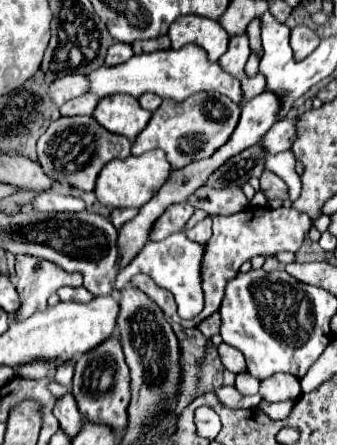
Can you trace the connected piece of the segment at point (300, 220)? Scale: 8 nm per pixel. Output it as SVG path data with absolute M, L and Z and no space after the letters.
M246 208L244 212L238 212L238 214L232 214L232 216L214 216L214 232L212 232L212 238L206 242L206 282L204 282L204 310L192 318L192 320L182 320L176 312L176 300L170 292L166 292L164 288L160 288L158 284L154 284L154 280L150 280L150 276L146 274L138 274L132 278L132 286L140 288L144 294L148 294L160 308L162 312L178 322L180 326L184 328L194 328L198 326L198 322L206 320L208 316L212 316L218 308L220 308L220 302L224 298L224 286L226 282L238 274L238 270L246 260L250 260L252 256L274 256L282 250L290 250L290 252L298 252L302 240L306 238L310 226L312 226L312 220L302 214L302 212L296 212L294 208L278 208L278 210L270 210L270 208Z

